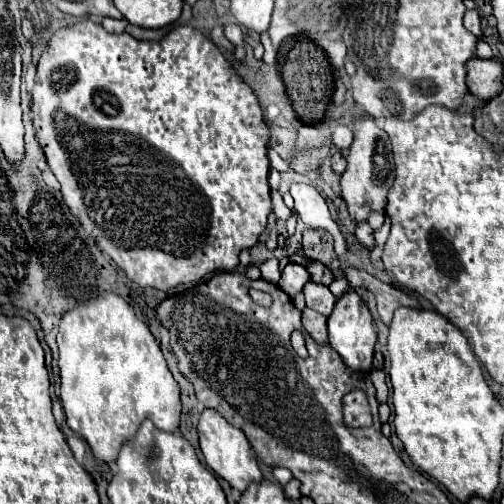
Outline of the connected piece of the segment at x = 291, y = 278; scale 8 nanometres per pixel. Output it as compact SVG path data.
M288 263L282 271L282 279L278 281L278 287L288 293L290 297L294 297L296 293L302 291L302 287L306 285L306 281L310 281L310 273L296 263Z

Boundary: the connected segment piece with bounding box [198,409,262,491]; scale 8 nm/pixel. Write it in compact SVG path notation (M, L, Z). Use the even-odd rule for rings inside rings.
M204 409L204 413L200 415L200 423L198 423L198 437L200 437L200 451L202 451L208 467L216 475L226 479L232 487L244 491L250 481L262 479L262 473L256 463L256 455L254 455L246 435L240 429L236 429L234 425L230 425L218 411Z

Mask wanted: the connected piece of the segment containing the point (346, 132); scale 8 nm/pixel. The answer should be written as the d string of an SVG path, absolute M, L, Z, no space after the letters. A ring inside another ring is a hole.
M338 125L334 129L334 133L332 133L332 143L344 153L350 147L350 143L352 143L352 131L350 131L350 127Z

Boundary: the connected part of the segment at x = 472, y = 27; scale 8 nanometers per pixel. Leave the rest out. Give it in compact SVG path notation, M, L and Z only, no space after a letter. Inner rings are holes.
M472 9L472 11L466 11L464 15L464 27L474 33L476 37L482 37L482 31L480 31L480 15L478 15L478 9Z

